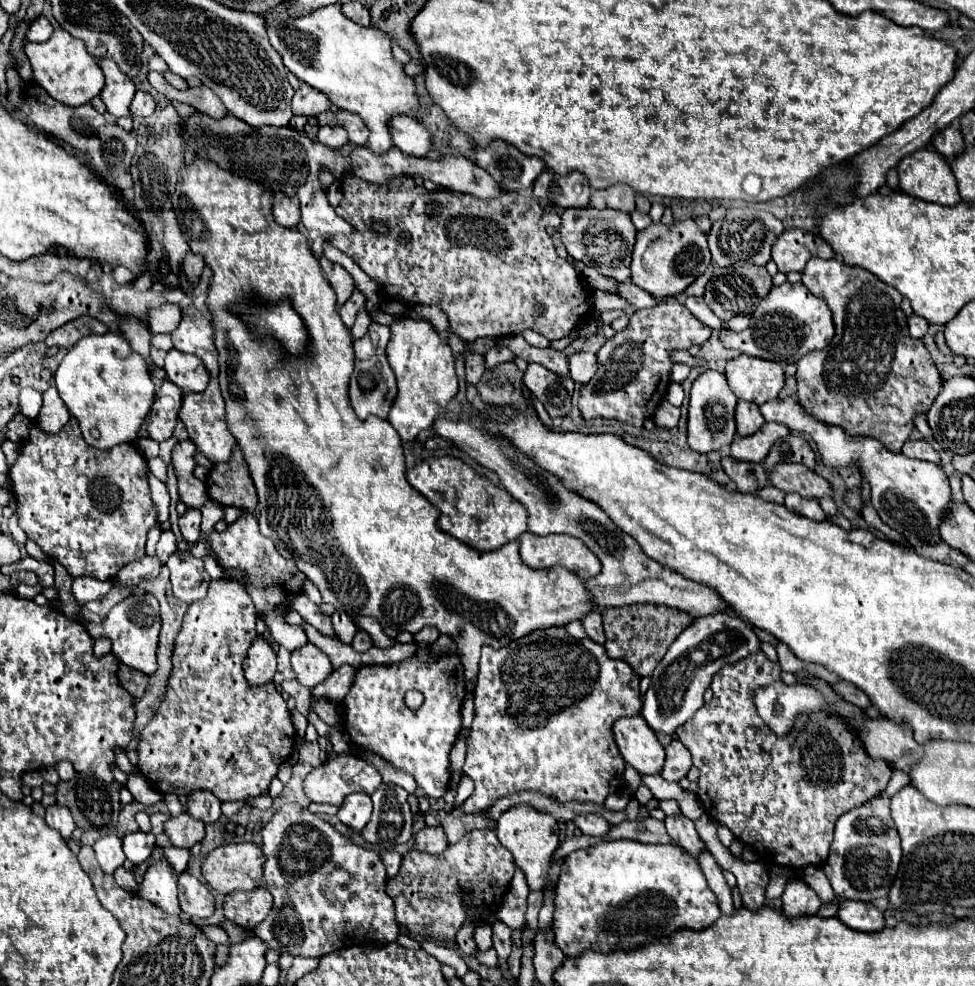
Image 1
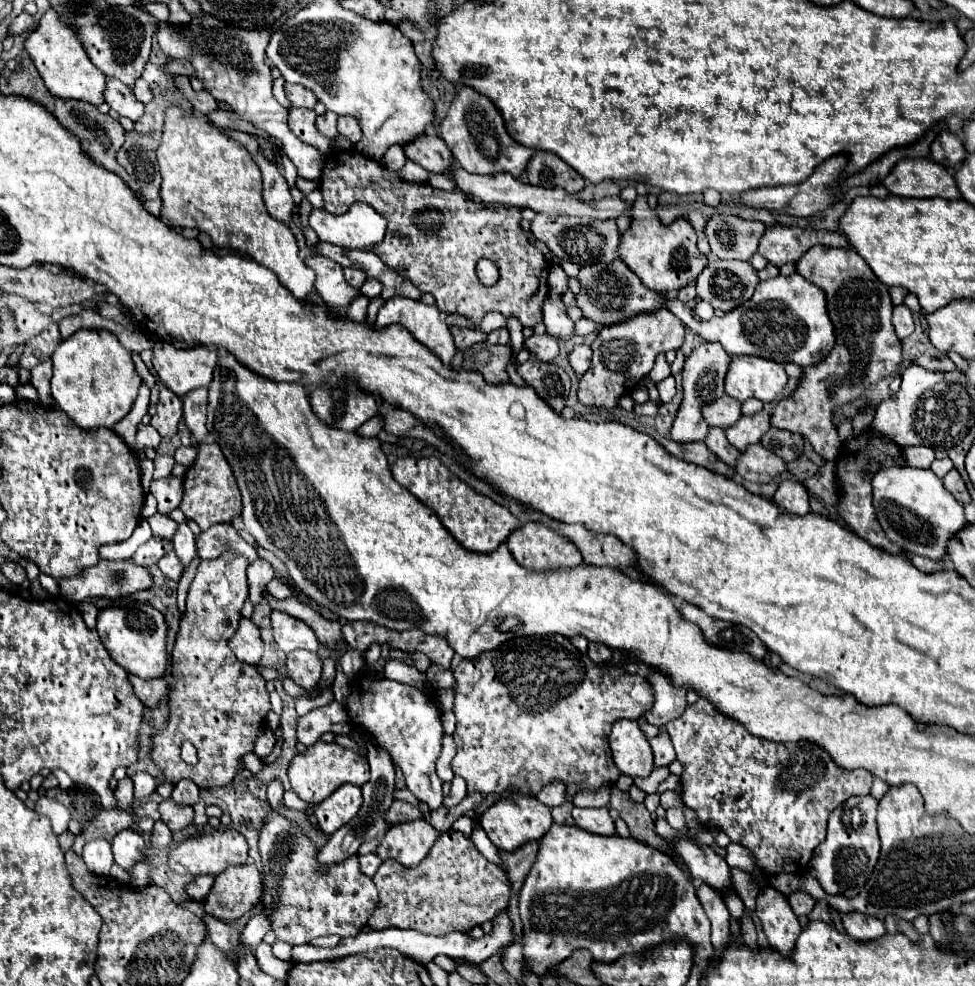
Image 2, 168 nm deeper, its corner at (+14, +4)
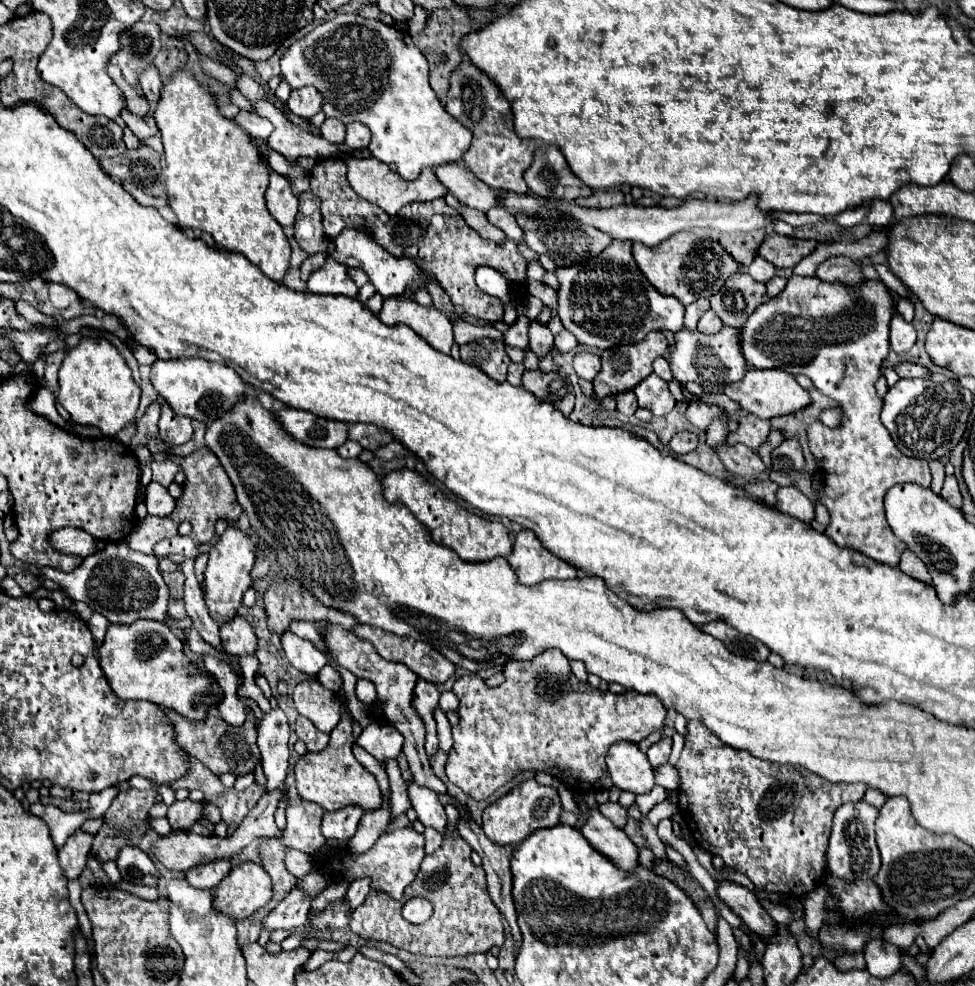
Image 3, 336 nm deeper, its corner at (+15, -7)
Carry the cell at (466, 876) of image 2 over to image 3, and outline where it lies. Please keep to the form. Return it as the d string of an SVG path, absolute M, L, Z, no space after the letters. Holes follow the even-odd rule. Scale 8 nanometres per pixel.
M446 804L444 810L448 816L448 828L442 846L424 858L416 880L404 890L402 900L390 898L384 890L372 890L364 904L352 912L350 930L354 934L370 942L388 942L396 948L424 956L466 956L504 944L502 916L486 892L486 874L482 866L476 866L470 860L472 848L458 834L460 814L454 804ZM414 896L426 898L434 906L432 918L418 926L402 918L404 902Z

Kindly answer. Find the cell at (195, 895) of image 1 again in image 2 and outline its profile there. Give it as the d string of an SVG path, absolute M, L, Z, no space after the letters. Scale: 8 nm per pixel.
M193 877L185 889L191 899L201 901L209 893L209 889L213 887L213 881L215 881L215 877Z

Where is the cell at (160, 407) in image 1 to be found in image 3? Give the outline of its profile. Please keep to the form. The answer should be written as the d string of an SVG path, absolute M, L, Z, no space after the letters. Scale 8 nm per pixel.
M162 404L158 434L168 446L178 446L192 438L192 426L190 426L188 418L174 414L172 408L168 408L168 404Z

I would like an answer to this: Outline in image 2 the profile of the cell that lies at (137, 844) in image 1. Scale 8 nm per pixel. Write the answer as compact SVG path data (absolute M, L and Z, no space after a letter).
M125 829L117 833L111 845L113 845L115 863L121 865L125 871L129 871L135 863L145 859L145 839L135 829Z

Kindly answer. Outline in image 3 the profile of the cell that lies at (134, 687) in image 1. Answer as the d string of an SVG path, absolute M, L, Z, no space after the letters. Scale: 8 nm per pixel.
M158 706L174 726L174 738L176 742L190 752L194 758L198 758L208 770L212 770L216 776L224 772L234 772L234 774L246 774L252 772L254 766L260 762L260 752L256 746L256 728L254 728L254 716L250 716L242 726L228 726L218 712L208 712L206 720L188 720L186 716L176 714L170 708Z

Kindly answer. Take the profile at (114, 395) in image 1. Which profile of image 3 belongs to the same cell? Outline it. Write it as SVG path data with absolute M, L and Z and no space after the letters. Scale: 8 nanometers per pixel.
M82 338L82 342L76 348L66 352L66 358L58 372L58 384L60 388L58 388L56 400L68 410L72 422L82 426L94 426L104 436L116 436L136 416L138 402L140 402L140 388L132 380L132 372L126 360L122 358L122 354L104 338Z

